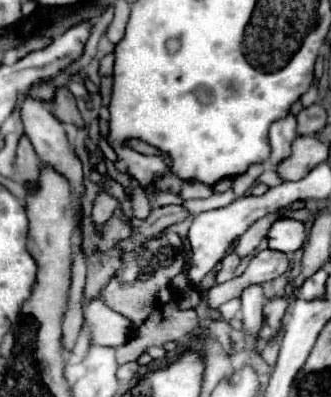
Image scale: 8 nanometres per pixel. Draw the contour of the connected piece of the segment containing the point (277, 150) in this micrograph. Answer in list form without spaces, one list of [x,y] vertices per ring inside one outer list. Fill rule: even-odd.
[[[293,113],[287,117],[275,121],[269,129],[269,141],[271,141],[271,163],[277,165],[283,159],[291,155],[291,143],[297,137],[297,119]]]

